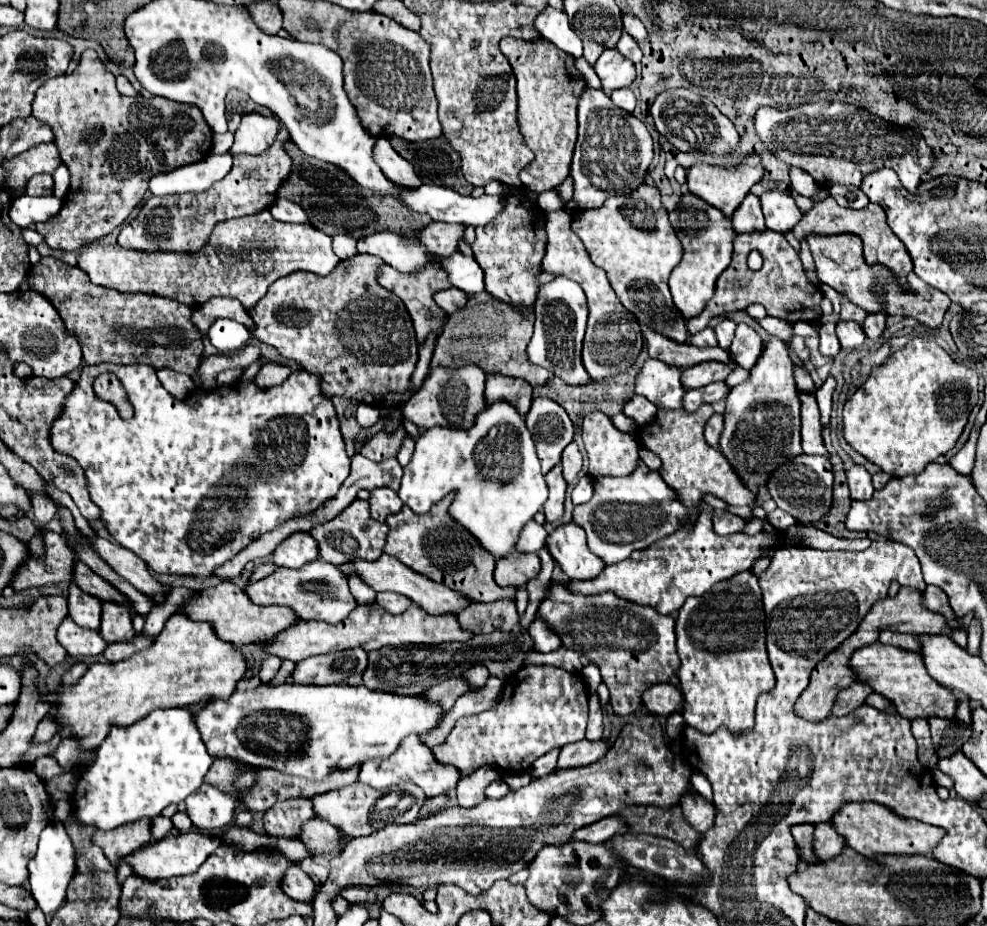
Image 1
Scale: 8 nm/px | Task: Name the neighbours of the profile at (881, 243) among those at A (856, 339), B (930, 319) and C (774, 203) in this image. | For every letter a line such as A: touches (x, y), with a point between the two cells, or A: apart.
A: apart
B: touches (863, 251)
C: touches (797, 222)

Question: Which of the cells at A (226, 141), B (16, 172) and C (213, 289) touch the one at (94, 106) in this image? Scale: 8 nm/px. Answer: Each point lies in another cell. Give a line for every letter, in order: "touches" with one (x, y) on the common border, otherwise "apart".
A: touches (211, 143)
B: touches (58, 152)
C: touches (87, 245)

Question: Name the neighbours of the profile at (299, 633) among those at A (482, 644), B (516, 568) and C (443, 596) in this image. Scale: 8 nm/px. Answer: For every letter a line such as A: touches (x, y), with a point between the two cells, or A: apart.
A: touches (450, 641)
B: apart
C: touches (432, 614)

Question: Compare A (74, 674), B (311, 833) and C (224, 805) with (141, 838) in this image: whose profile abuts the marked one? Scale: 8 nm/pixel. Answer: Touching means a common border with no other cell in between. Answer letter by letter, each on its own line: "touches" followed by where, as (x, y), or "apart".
A: apart
B: apart
C: apart

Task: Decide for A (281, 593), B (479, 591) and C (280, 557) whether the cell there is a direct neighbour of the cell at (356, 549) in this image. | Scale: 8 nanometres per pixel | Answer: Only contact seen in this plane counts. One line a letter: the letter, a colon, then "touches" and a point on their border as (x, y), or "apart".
A: touches (329, 562)
B: touches (386, 535)
C: touches (316, 543)

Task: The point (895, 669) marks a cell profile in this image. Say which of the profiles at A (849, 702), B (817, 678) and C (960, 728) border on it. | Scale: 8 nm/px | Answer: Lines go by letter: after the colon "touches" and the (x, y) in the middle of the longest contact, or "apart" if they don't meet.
A: touches (866, 683)
B: touches (852, 667)
C: touches (947, 718)

